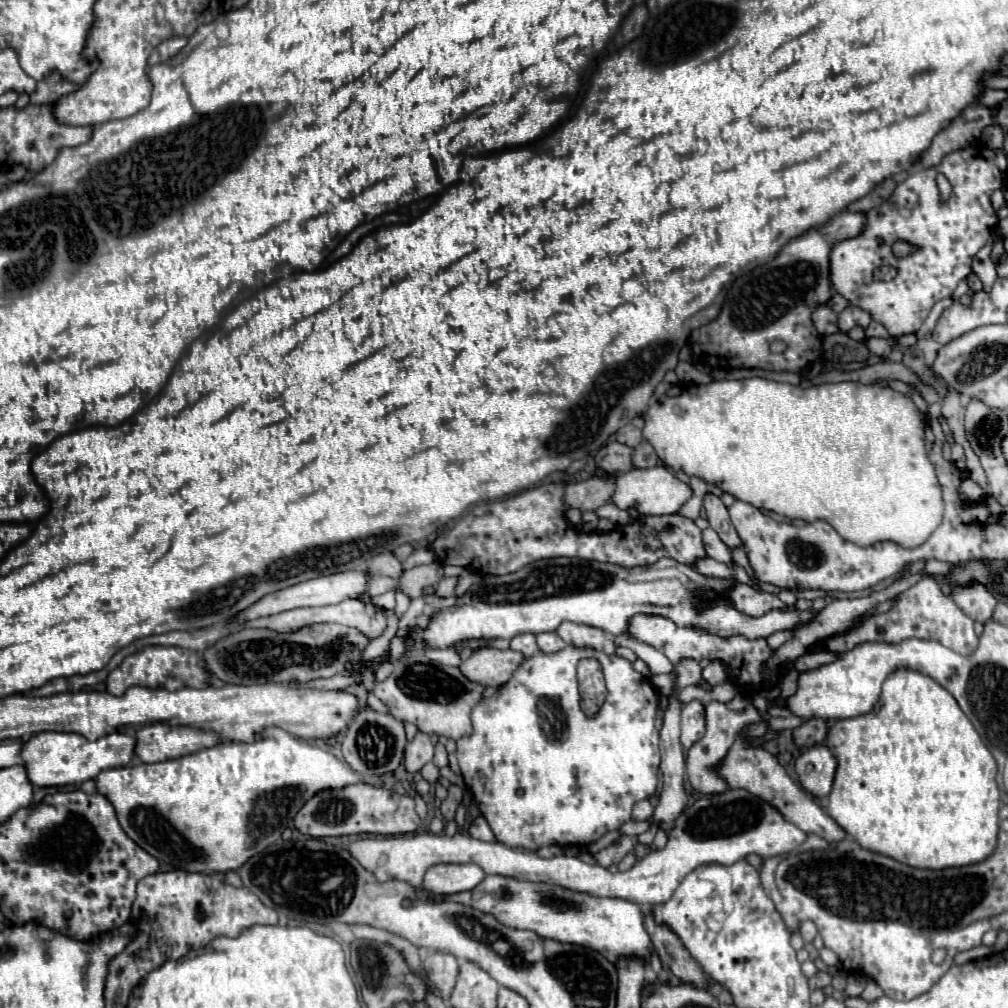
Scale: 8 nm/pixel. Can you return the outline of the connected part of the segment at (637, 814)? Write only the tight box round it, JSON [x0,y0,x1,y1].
[632,800,654,820]

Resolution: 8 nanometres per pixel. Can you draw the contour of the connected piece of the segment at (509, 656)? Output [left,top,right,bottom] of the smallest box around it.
[460,648,524,686]

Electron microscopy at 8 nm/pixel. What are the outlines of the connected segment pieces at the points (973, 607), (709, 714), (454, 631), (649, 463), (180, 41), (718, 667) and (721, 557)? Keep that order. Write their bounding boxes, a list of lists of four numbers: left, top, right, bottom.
[[950,582,996,624],[686,702,760,794],[412,558,814,648],[634,442,658,468],[148,36,188,66],[702,662,728,684],[702,528,732,564]]

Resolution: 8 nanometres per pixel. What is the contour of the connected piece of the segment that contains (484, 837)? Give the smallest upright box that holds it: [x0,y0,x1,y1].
[470,816,496,842]

